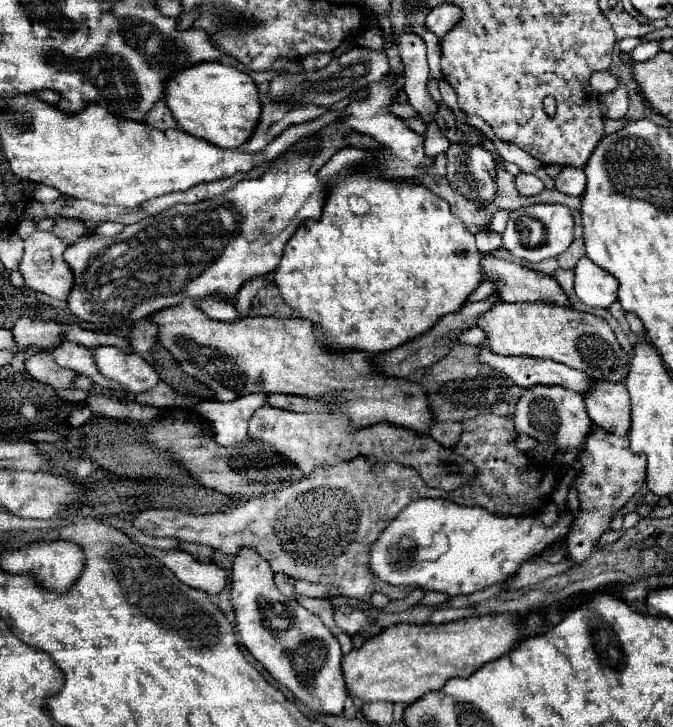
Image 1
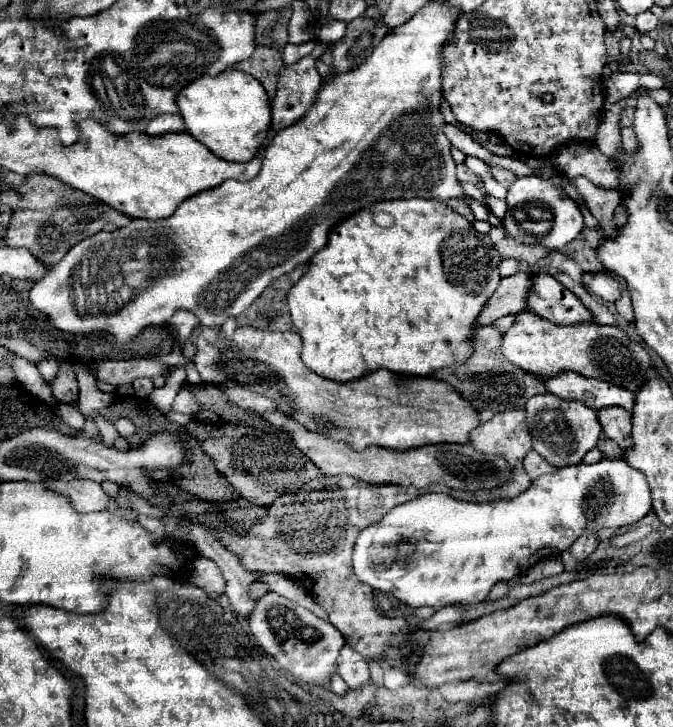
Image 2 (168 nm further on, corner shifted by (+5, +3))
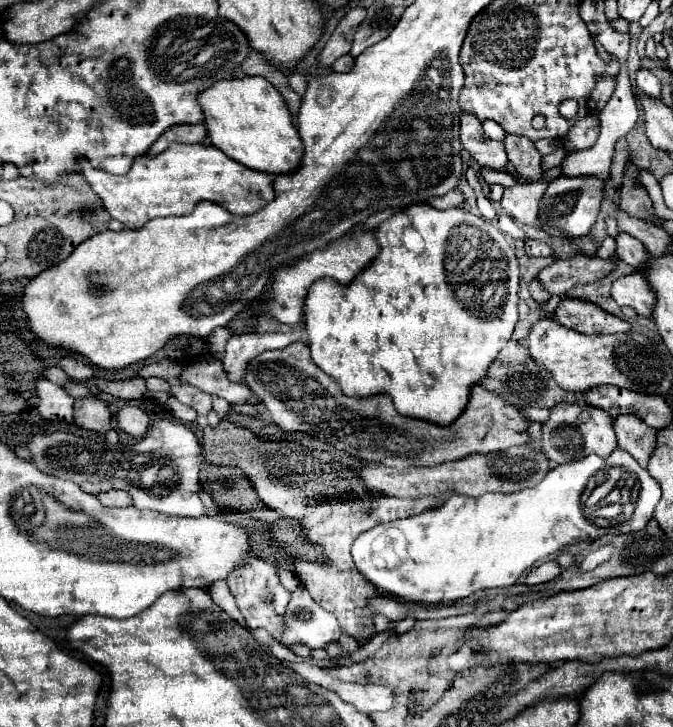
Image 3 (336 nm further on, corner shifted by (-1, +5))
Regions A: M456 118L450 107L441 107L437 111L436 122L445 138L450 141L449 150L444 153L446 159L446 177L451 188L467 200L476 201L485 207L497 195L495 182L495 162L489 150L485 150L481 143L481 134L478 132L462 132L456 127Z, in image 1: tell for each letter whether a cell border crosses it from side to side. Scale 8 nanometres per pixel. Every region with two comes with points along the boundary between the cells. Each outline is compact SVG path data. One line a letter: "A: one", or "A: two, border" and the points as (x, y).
A: two, border (450, 142), (466, 141), (470, 144), (480, 142)

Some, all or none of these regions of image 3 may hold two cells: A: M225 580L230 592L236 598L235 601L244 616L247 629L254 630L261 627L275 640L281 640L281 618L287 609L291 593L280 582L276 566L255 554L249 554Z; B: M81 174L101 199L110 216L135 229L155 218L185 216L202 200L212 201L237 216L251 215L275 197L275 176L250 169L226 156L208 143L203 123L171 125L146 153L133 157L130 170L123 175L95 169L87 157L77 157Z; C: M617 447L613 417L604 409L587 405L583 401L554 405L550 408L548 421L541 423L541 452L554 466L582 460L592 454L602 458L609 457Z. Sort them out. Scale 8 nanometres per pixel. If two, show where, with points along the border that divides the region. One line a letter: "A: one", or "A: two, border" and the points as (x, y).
A: one
B: two, border (207, 143), (204, 141), (174, 141), (157, 154), (149, 154), (147, 151)
C: one

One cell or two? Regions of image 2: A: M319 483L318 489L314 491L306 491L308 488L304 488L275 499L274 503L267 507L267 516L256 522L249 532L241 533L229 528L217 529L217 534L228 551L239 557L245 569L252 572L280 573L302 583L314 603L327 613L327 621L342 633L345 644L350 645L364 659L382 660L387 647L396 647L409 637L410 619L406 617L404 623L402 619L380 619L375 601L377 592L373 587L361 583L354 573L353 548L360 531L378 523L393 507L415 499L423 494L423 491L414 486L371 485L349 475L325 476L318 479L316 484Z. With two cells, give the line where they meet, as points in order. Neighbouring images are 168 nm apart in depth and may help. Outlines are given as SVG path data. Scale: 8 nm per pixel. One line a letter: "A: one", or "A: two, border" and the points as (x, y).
A: one

